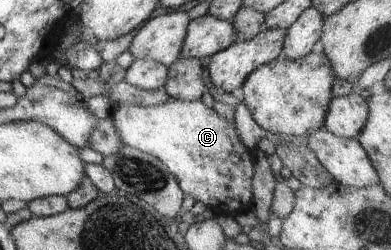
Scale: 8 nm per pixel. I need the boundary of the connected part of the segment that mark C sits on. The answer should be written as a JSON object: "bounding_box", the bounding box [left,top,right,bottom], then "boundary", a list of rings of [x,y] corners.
{"bounding_box":[110,97,255,217],"boundary":[[[170,97],[167,103],[148,106],[122,103],[113,108],[110,120],[114,121],[124,145],[159,158],[176,178],[182,192],[190,194],[196,202],[205,204],[214,214],[235,217],[240,213],[253,210],[251,180],[254,174],[255,156],[252,150],[242,143],[234,123],[228,122],[200,99],[183,101]]]}

